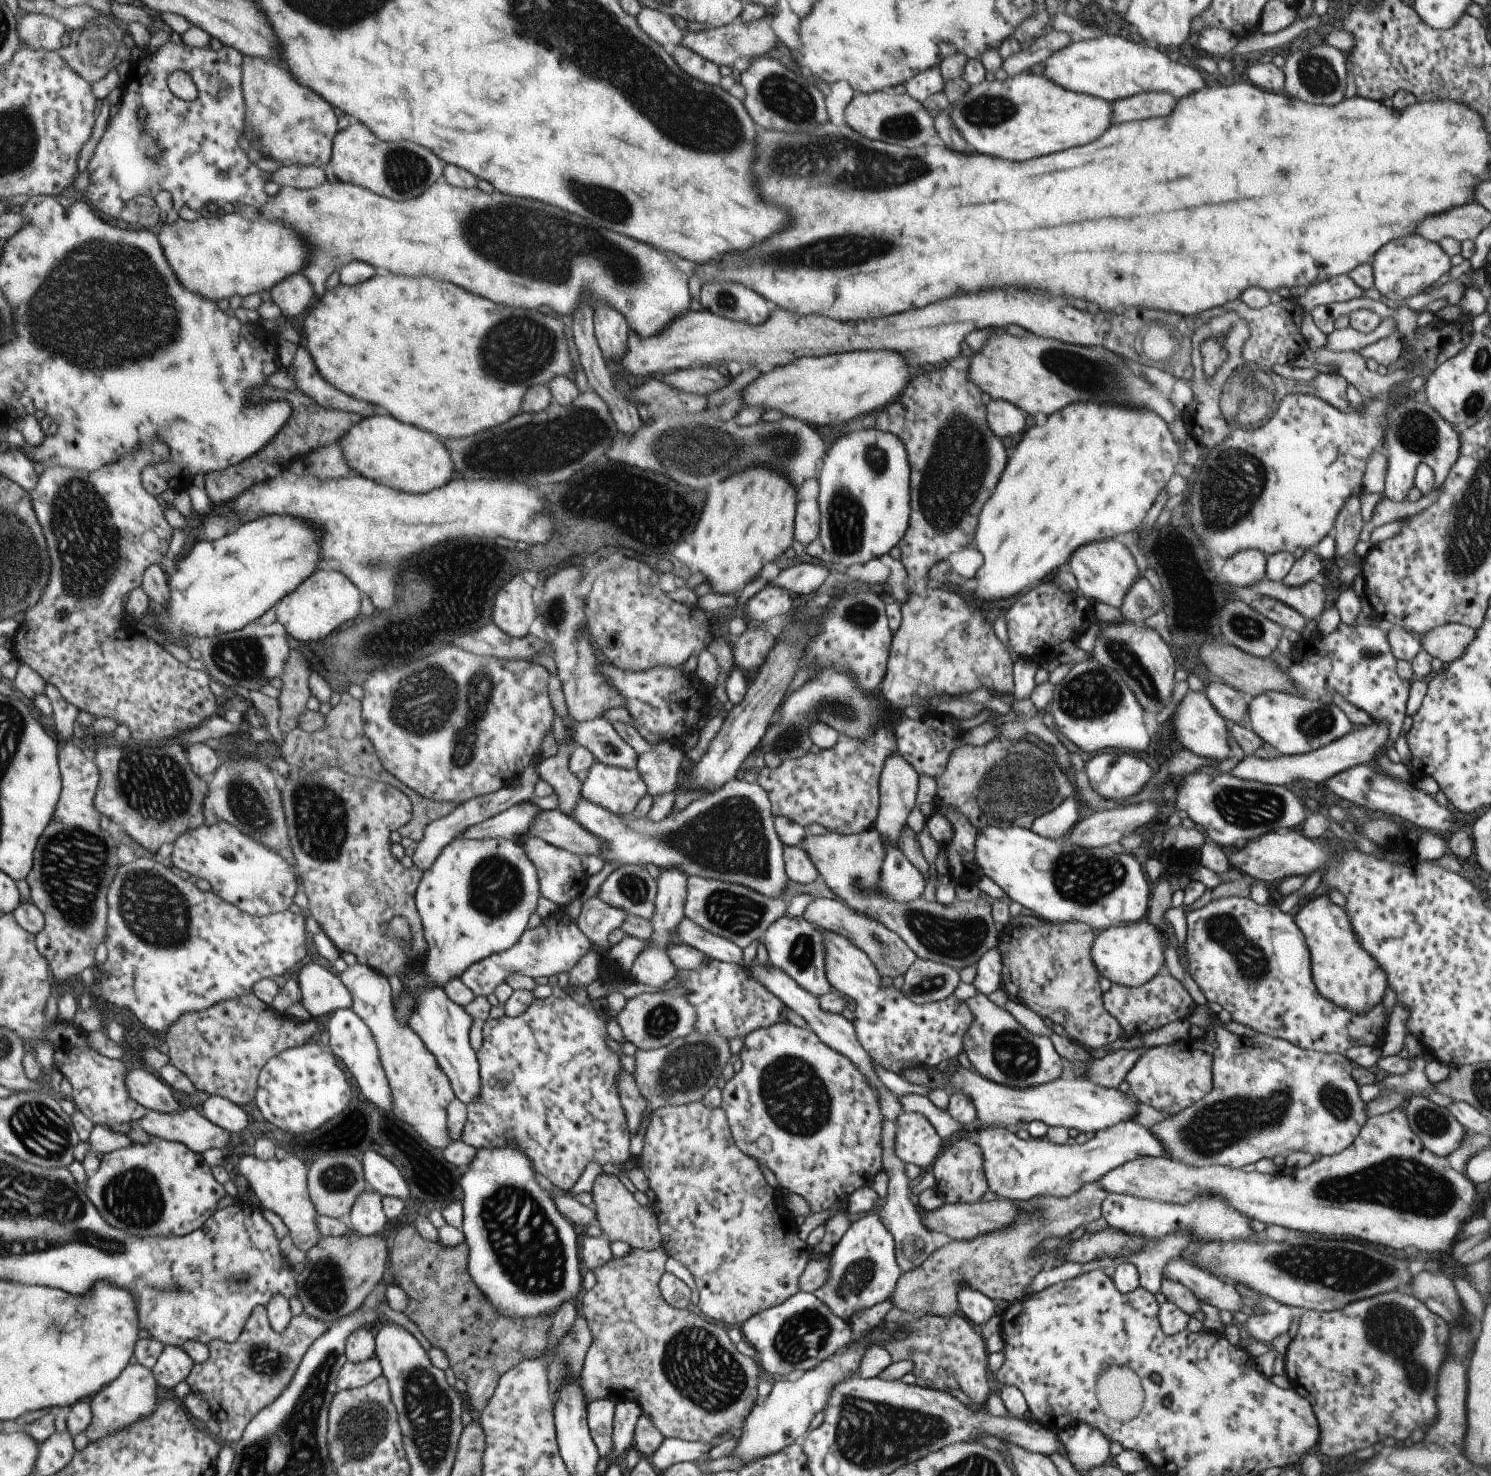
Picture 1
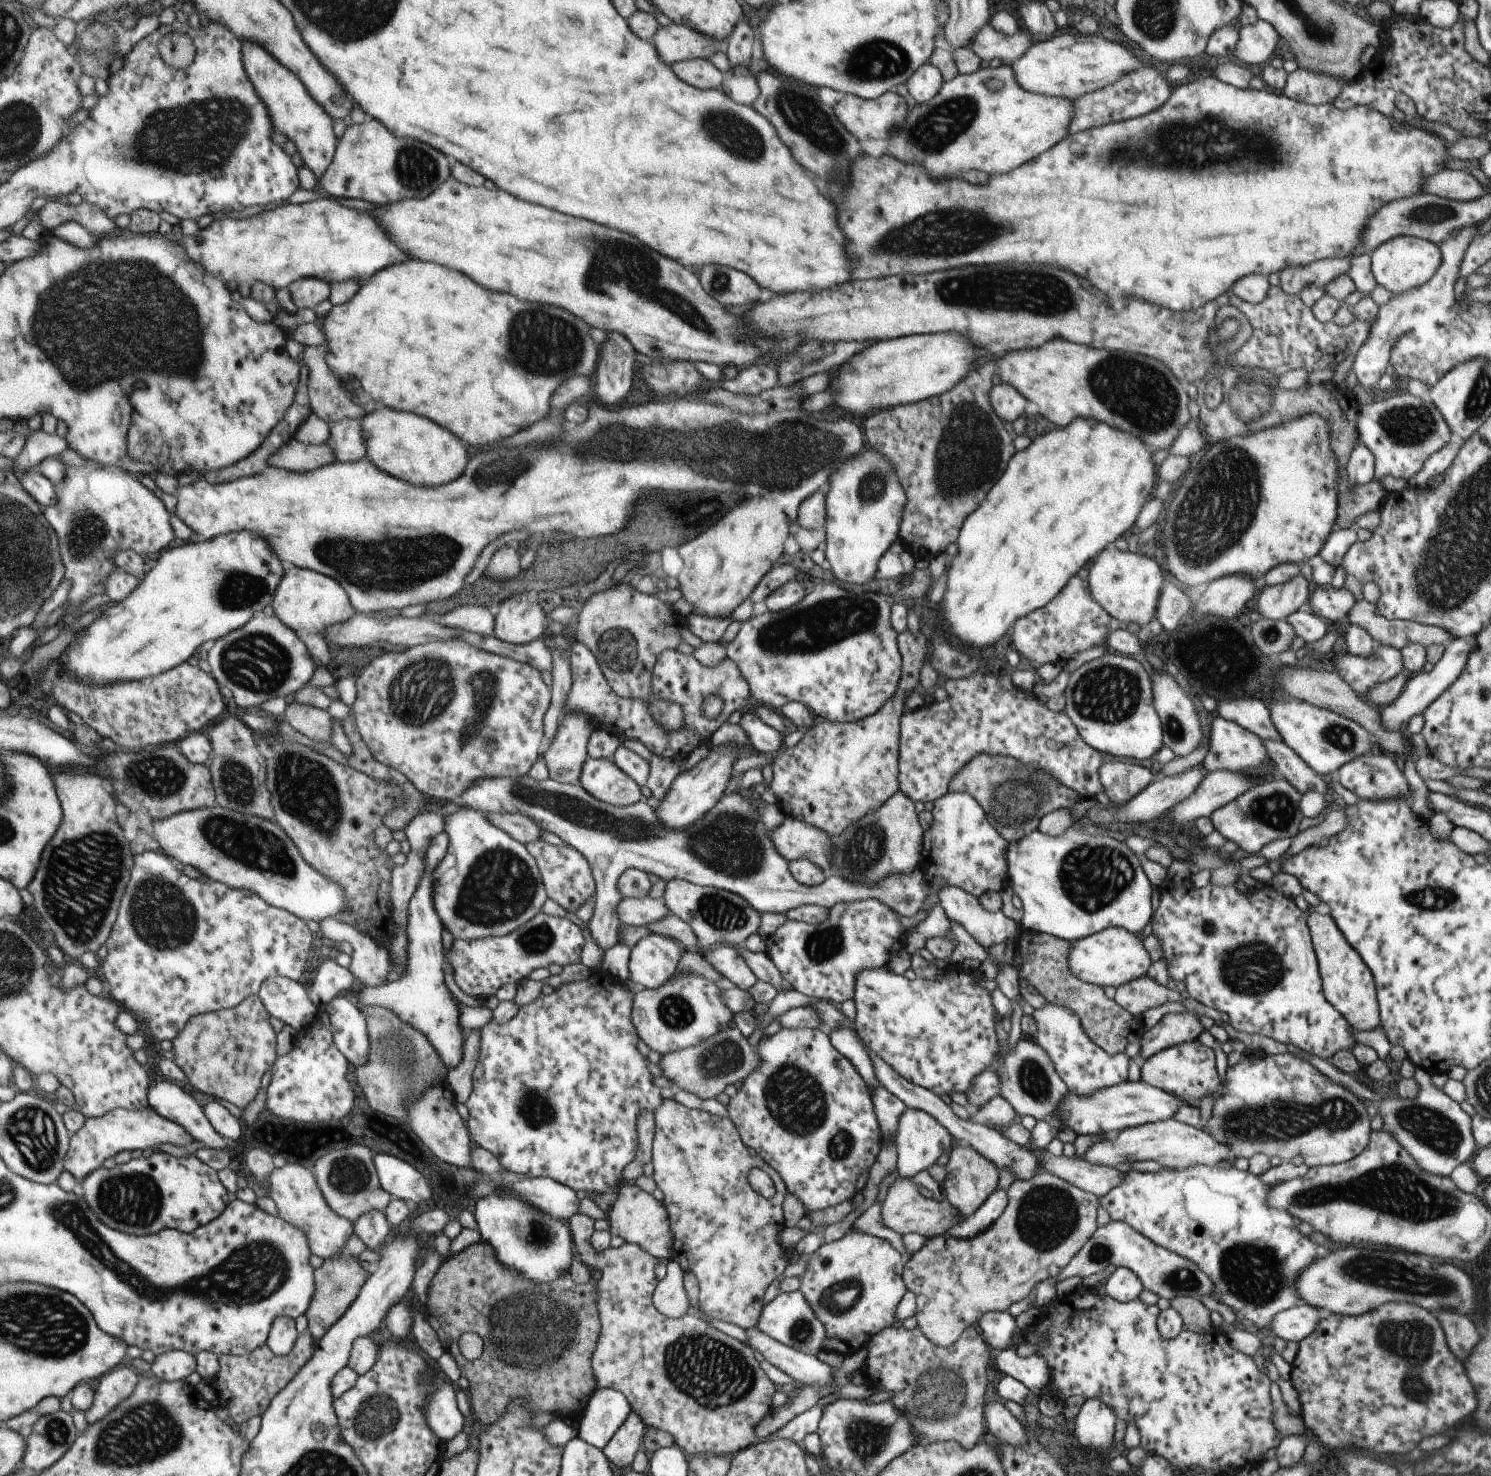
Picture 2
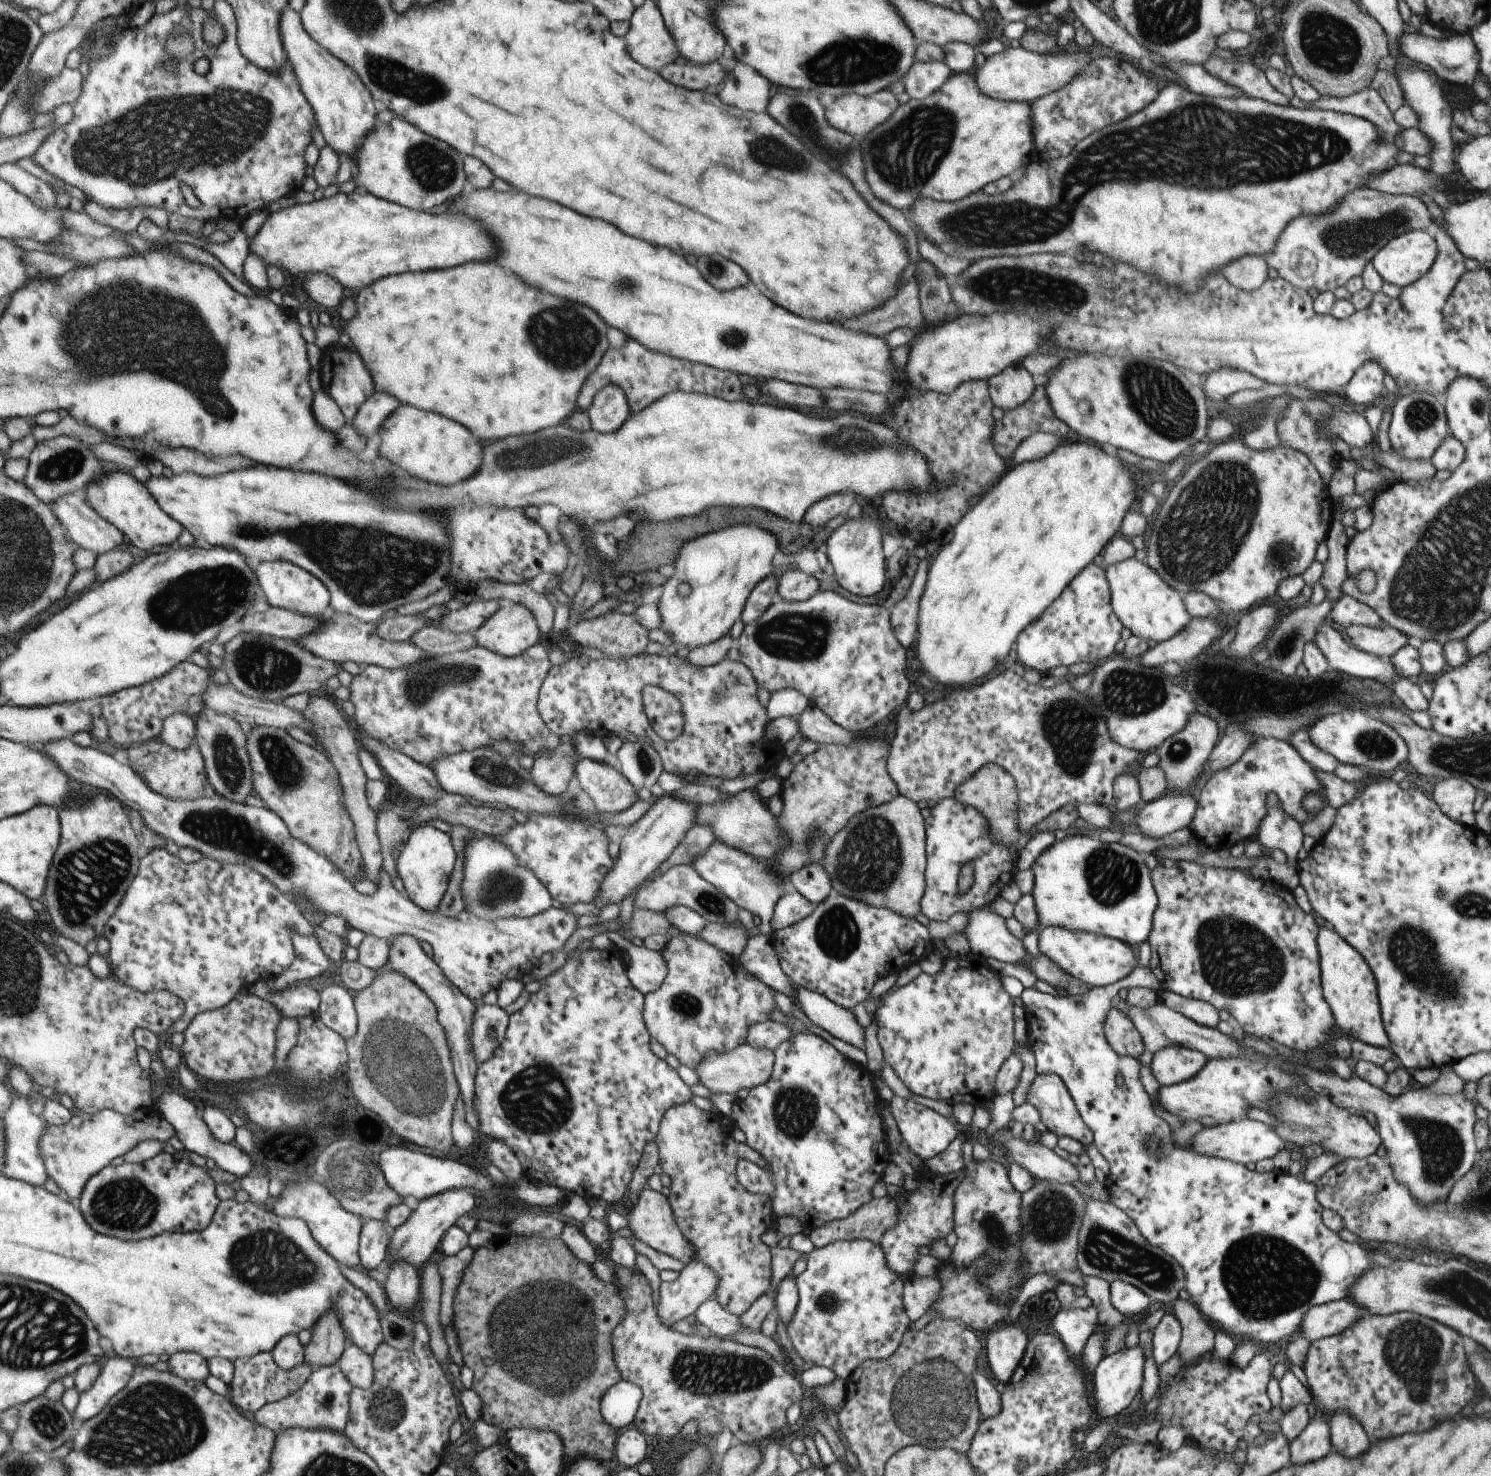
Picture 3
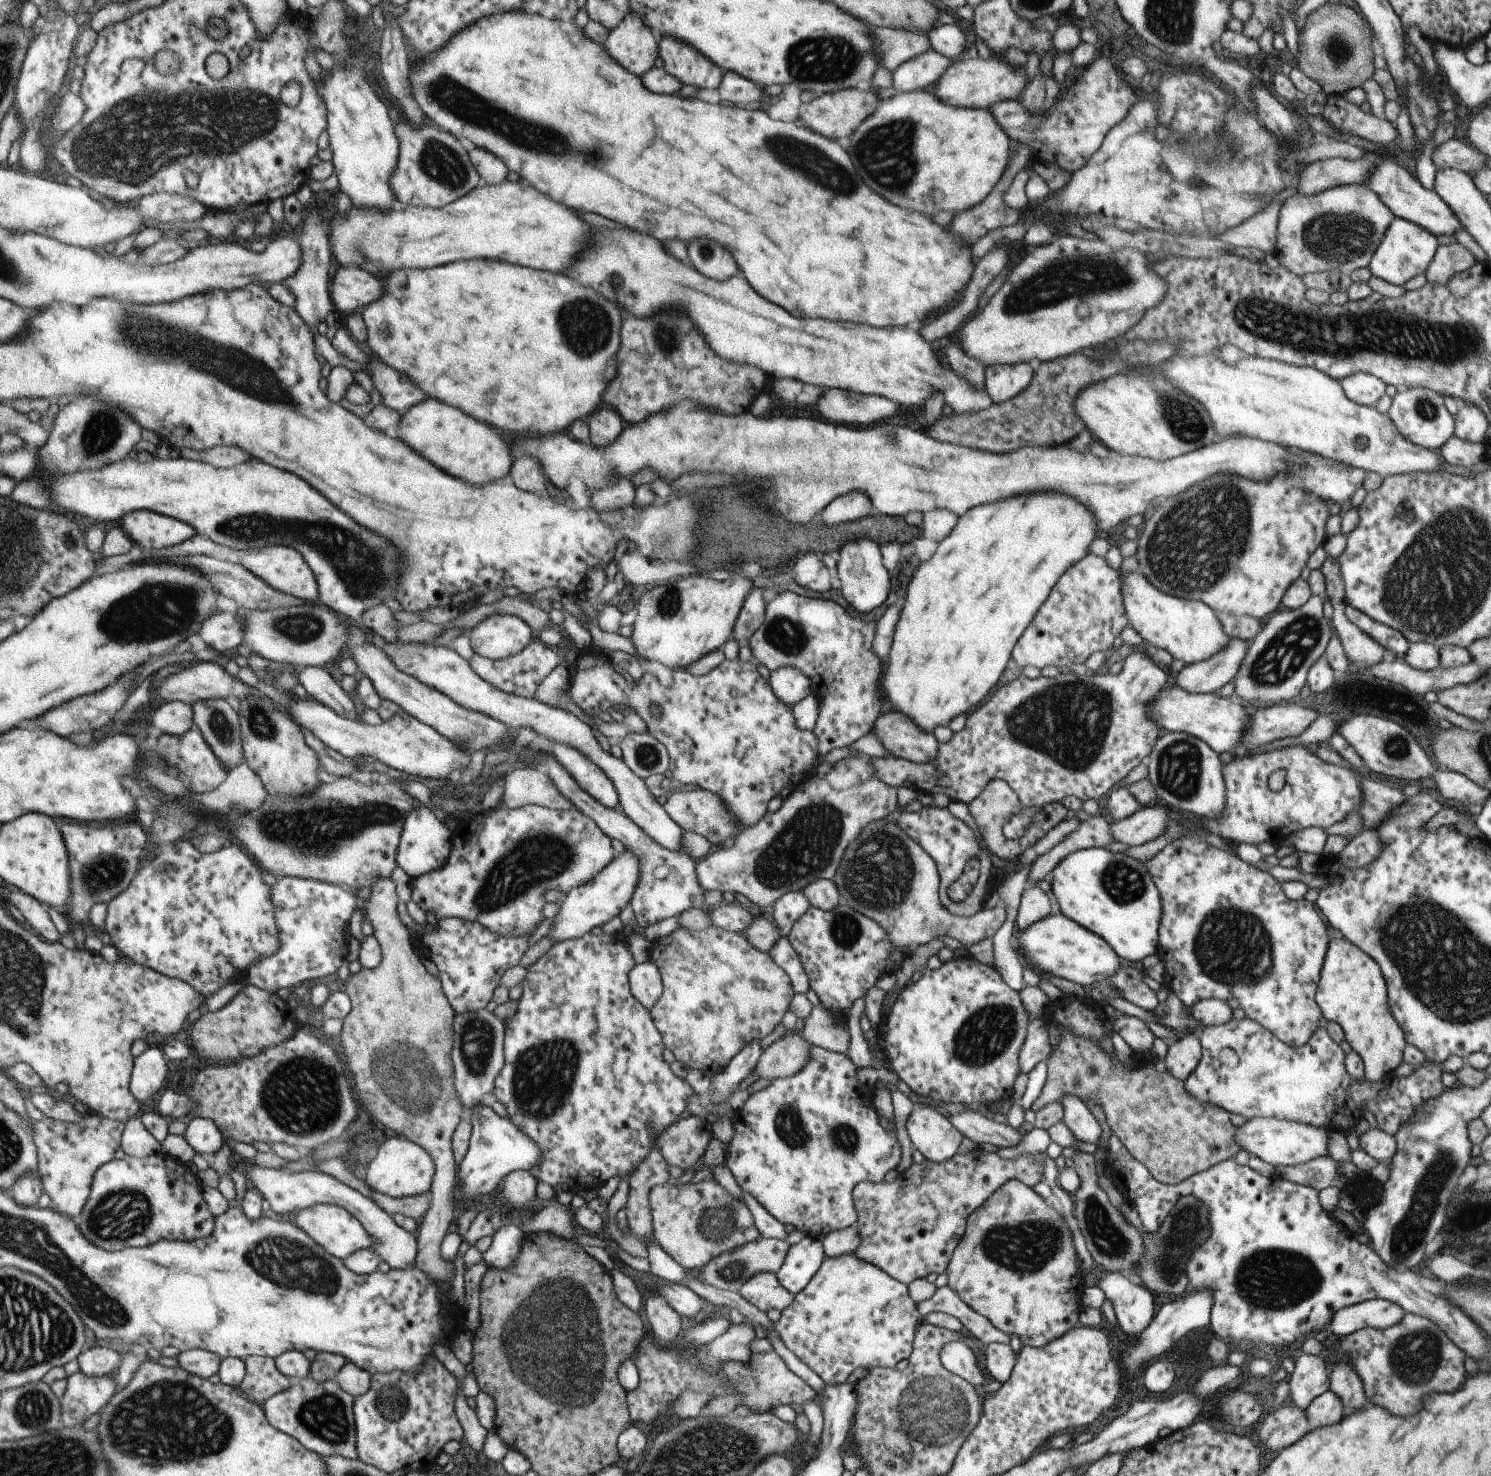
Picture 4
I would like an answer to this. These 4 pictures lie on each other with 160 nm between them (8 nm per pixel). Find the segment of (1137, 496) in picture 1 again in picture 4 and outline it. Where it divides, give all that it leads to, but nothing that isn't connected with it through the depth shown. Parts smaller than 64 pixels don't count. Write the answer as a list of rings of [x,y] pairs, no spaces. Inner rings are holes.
[[[1019,494],[1019,496],[1009,496],[1005,500],[997,500],[991,504],[979,504],[971,510],[967,510],[959,522],[955,524],[955,528],[937,544],[933,556],[923,562],[917,570],[914,570],[913,578],[909,582],[907,588],[907,598],[899,616],[899,622],[895,626],[895,634],[893,634],[893,644],[891,644],[891,652],[887,656],[887,668],[881,676],[881,688],[885,692],[885,698],[891,702],[893,710],[901,710],[905,712],[911,720],[915,720],[915,724],[919,724],[919,728],[923,730],[931,730],[933,726],[943,726],[947,724],[953,716],[963,714],[971,708],[975,708],[985,694],[997,684],[999,674],[1003,672],[1009,654],[1013,650],[1013,644],[1017,642],[1017,638],[1023,634],[1023,630],[1027,628],[1027,624],[1031,622],[1031,618],[1035,616],[1035,612],[1039,610],[1043,600],[1049,596],[1055,580],[1059,580],[1059,576],[1076,562],[1079,562],[1084,556],[1088,555],[1088,548],[1091,541],[1095,539],[1095,533],[1098,531],[1096,518],[1089,512],[1087,508],[1083,508],[1079,502],[1071,500],[1069,496],[1059,496],[1059,494]]]

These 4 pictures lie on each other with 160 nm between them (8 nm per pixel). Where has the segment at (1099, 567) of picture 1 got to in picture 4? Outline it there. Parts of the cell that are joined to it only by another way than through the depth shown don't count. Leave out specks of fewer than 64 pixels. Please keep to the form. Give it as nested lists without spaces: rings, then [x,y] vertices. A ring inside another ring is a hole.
[[[1139,570],[1119,573],[1122,605],[1129,626],[1139,634],[1143,642],[1167,651],[1172,658],[1190,665],[1207,660],[1230,642],[1222,626],[1206,604],[1161,592]]]

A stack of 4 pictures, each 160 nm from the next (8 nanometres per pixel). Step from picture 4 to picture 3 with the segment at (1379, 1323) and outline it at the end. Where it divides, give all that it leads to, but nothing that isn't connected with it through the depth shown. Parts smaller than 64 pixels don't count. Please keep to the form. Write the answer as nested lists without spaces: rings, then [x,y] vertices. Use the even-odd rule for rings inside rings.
[[[1349,1300],[1330,1301],[1310,1307],[1303,1315],[1298,1332],[1309,1343],[1335,1335],[1353,1325],[1359,1315],[1367,1311],[1353,1305]]]

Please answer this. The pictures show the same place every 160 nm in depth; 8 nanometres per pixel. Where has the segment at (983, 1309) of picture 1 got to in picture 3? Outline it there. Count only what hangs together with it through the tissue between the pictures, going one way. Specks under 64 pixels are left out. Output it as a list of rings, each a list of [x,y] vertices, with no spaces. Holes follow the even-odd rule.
[[[995,1325],[985,1338],[985,1358],[999,1383],[1007,1383],[1021,1361],[1030,1332],[1020,1326]]]

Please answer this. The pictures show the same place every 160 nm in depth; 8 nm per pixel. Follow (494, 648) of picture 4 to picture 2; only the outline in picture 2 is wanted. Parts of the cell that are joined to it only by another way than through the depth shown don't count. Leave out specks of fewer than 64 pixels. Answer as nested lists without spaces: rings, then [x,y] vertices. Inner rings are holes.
[[[513,594],[499,606],[493,618],[493,637],[513,646],[540,639],[547,631],[543,626],[543,614],[539,605]]]

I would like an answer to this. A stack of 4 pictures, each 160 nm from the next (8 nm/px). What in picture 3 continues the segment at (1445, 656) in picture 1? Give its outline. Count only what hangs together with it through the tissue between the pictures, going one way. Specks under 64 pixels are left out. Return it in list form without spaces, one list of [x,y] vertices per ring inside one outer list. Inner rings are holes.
[[[1347,626],[1346,635],[1351,644],[1365,653],[1389,660],[1399,648],[1412,644],[1413,639],[1399,634],[1391,626]]]

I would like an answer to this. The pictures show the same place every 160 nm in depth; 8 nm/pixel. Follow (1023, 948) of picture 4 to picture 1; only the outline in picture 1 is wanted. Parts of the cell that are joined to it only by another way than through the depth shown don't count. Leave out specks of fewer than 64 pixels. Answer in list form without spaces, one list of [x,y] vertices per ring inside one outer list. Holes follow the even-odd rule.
[[[1145,920],[1111,926],[1101,930],[1091,942],[1089,956],[1098,976],[1104,977],[1111,984],[1123,987],[1139,987],[1164,971],[1163,950],[1167,936]]]

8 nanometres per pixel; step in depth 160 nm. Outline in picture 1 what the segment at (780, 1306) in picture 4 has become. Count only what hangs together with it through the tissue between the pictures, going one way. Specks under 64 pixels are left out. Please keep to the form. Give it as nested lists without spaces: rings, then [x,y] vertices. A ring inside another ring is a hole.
[[[700,1101],[678,1106],[665,1104],[661,1105],[660,1108],[653,1109],[653,1112],[649,1114],[647,1126],[645,1126],[643,1146],[641,1152],[639,1152],[638,1162],[639,1165],[637,1167],[641,1168],[641,1171],[645,1174],[648,1188],[655,1194],[651,1208],[657,1216],[658,1230],[661,1234],[661,1248],[668,1257],[680,1262],[689,1271],[695,1282],[696,1291],[699,1293],[697,1294],[699,1297],[697,1308],[699,1308],[703,1316],[727,1324],[727,1326],[739,1327],[751,1316],[762,1312],[765,1308],[781,1304],[785,1298],[793,1296],[799,1291],[797,1280],[799,1280],[799,1276],[803,1273],[807,1262],[810,1260],[812,1250],[806,1242],[797,1238],[798,1227],[795,1225],[794,1216],[785,1209],[778,1192],[765,1182],[758,1163],[735,1147],[734,1140],[727,1126],[725,1114],[723,1114],[723,1110],[720,1107],[705,1108]]]

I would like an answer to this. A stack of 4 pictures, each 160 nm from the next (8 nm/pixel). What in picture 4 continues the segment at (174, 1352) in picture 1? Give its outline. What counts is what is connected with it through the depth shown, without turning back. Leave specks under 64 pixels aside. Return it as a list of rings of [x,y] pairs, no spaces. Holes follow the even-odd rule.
[[[191,1348],[191,1350],[179,1352],[175,1359],[178,1368],[204,1379],[218,1374],[223,1360],[218,1354],[202,1348]]]

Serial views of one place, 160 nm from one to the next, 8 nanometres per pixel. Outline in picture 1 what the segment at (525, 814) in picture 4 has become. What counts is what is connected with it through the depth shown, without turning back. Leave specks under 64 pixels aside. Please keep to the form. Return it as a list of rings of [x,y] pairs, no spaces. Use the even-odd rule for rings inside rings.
[[[528,836],[521,842],[525,856],[537,870],[538,890],[540,896],[550,900],[558,907],[566,906],[577,899],[583,892],[588,880],[586,873],[581,868],[579,857],[571,852],[555,848],[535,836]]]

